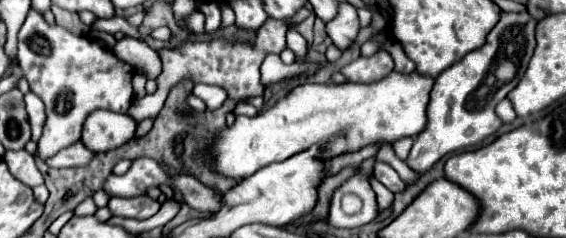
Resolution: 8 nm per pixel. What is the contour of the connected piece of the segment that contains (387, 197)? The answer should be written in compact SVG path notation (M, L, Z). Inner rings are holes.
M374 177L370 179L370 185L372 185L372 189L376 193L376 199L378 199L378 213L384 211L384 209L388 209L392 205L392 201L394 201L394 195L378 179L374 179Z

